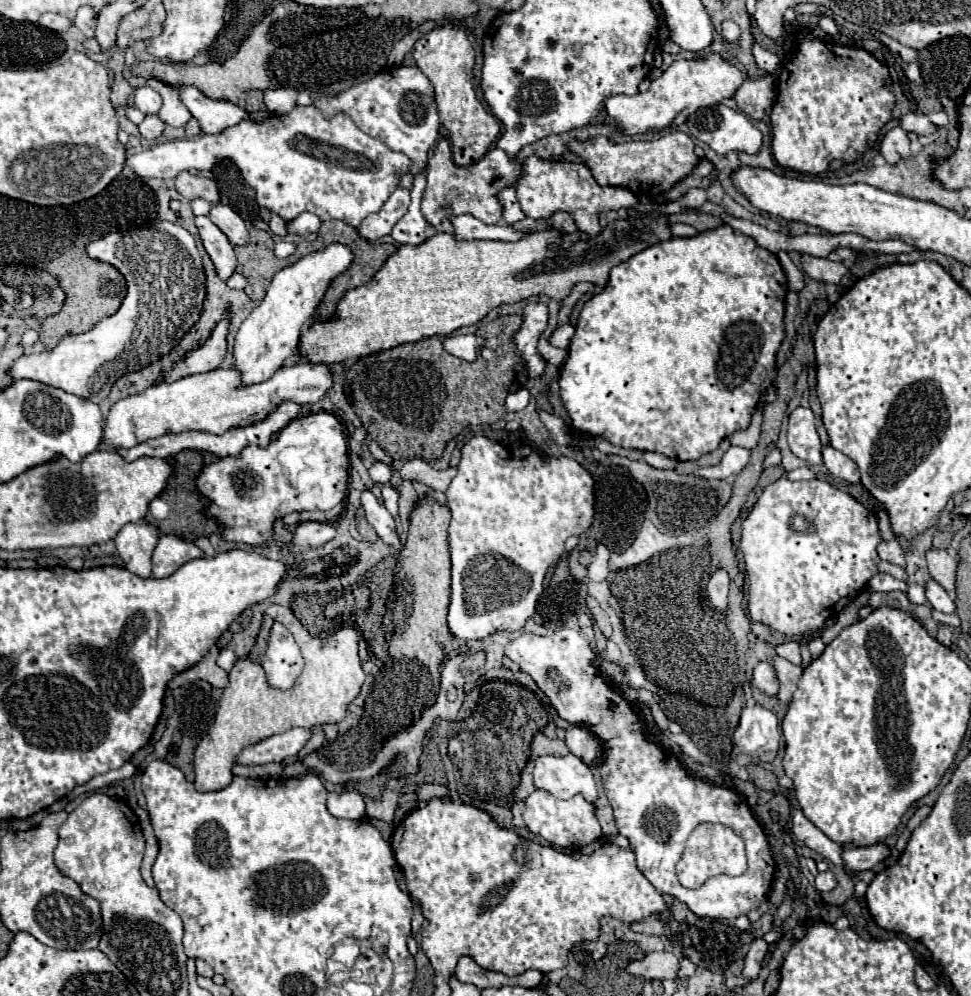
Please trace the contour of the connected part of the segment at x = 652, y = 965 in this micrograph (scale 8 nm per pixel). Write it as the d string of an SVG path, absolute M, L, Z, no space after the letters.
M649 952L639 960L629 960L625 972L633 972L633 976L643 976L645 980L673 980L679 970L679 960L669 952Z

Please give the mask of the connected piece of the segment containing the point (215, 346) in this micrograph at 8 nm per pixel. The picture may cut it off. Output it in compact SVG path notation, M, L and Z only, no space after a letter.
M231 316L221 318L221 320L217 322L217 326L213 328L211 336L209 336L201 346L197 346L197 348L193 348L191 352L187 352L177 364L173 364L173 368L165 370L165 372L163 372L165 378L161 378L161 380L155 382L155 384L173 382L173 380L179 380L179 378L185 378L185 376L193 376L193 374L201 374L201 372L209 372L209 370L219 368L221 362L223 362L223 358L225 358L225 354L227 354L227 328L229 328L229 318L231 318Z

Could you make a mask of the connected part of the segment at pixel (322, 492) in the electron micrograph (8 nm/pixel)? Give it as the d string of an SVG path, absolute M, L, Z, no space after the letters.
M331 412L307 414L291 420L269 446L247 446L241 456L221 456L213 464L205 464L197 476L197 490L209 500L205 514L219 526L219 536L227 542L243 542L249 546L265 546L273 538L273 524L283 514L303 510L331 510L341 504L349 478L349 442L339 418Z

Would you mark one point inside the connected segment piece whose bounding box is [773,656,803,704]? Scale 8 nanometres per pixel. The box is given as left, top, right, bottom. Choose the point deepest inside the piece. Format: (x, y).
(788, 675)

